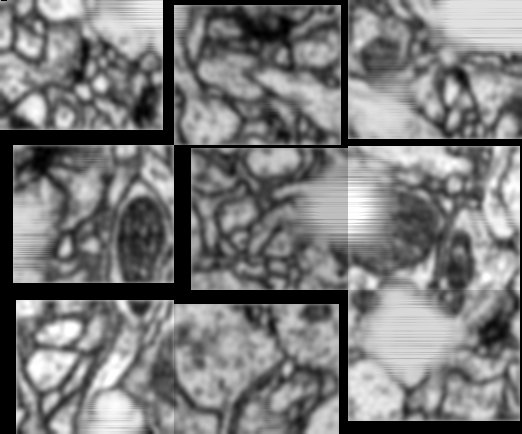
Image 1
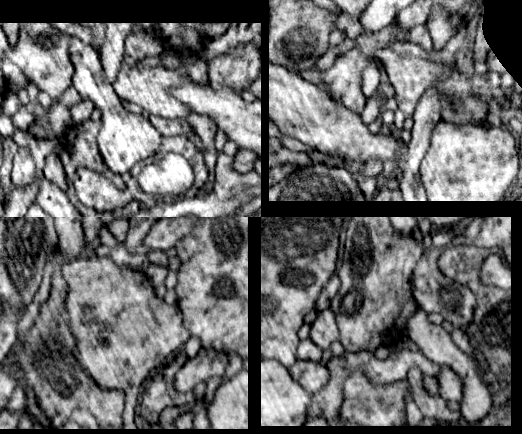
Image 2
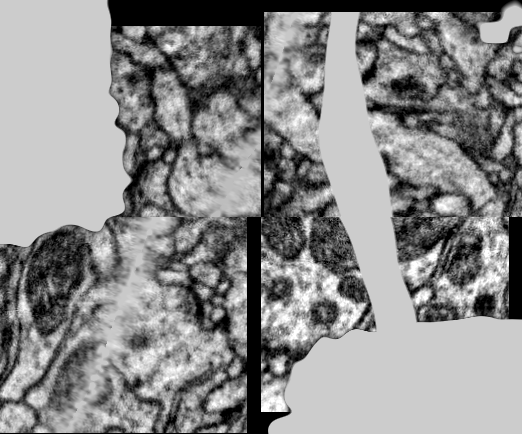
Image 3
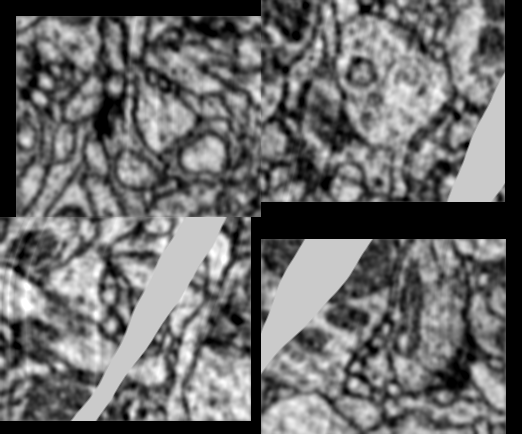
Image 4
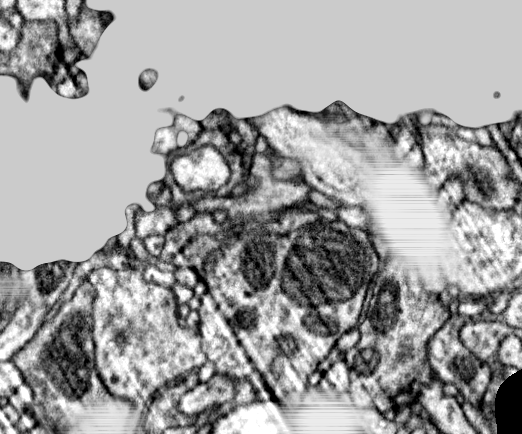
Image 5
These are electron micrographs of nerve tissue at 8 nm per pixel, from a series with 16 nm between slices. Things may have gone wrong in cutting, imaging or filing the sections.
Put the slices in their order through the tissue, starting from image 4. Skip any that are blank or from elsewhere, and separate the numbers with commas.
4, 2, 1, 5, 3

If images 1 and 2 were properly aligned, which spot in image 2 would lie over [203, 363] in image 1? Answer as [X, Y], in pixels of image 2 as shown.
[109, 341]

